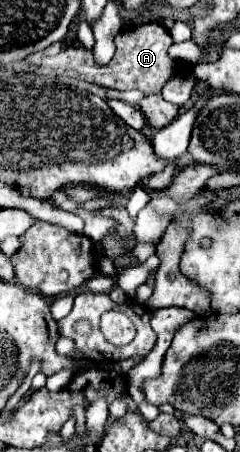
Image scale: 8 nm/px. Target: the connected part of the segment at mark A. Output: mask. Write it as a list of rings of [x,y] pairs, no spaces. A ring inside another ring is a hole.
[[[147,22],[147,24],[141,24],[141,26],[131,26],[131,28],[117,34],[117,38],[115,38],[117,52],[115,52],[113,60],[105,66],[95,62],[93,50],[87,50],[77,42],[67,44],[57,54],[43,56],[41,66],[51,70],[55,76],[61,76],[61,78],[67,78],[67,80],[73,80],[73,82],[97,84],[97,86],[115,88],[115,90],[121,90],[121,92],[123,90],[141,90],[145,94],[145,98],[139,102],[139,110],[143,112],[147,124],[151,128],[159,130],[167,124],[171,124],[179,114],[179,106],[171,104],[171,102],[165,102],[165,98],[161,96],[163,86],[171,78],[189,72],[183,62],[169,56],[167,50],[169,50],[171,44],[173,44],[173,40],[171,40],[169,32],[165,30],[165,26],[161,26],[157,22]]]

